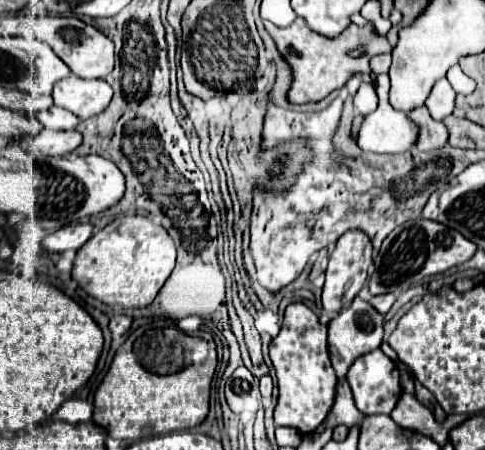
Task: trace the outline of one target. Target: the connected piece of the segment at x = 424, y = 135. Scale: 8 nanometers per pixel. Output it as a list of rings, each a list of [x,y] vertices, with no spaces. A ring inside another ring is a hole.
[[[426,105],[416,107],[408,113],[408,119],[418,123],[418,139],[416,139],[416,149],[420,151],[432,151],[448,141],[448,129],[442,125],[442,121],[436,121],[430,117]]]

